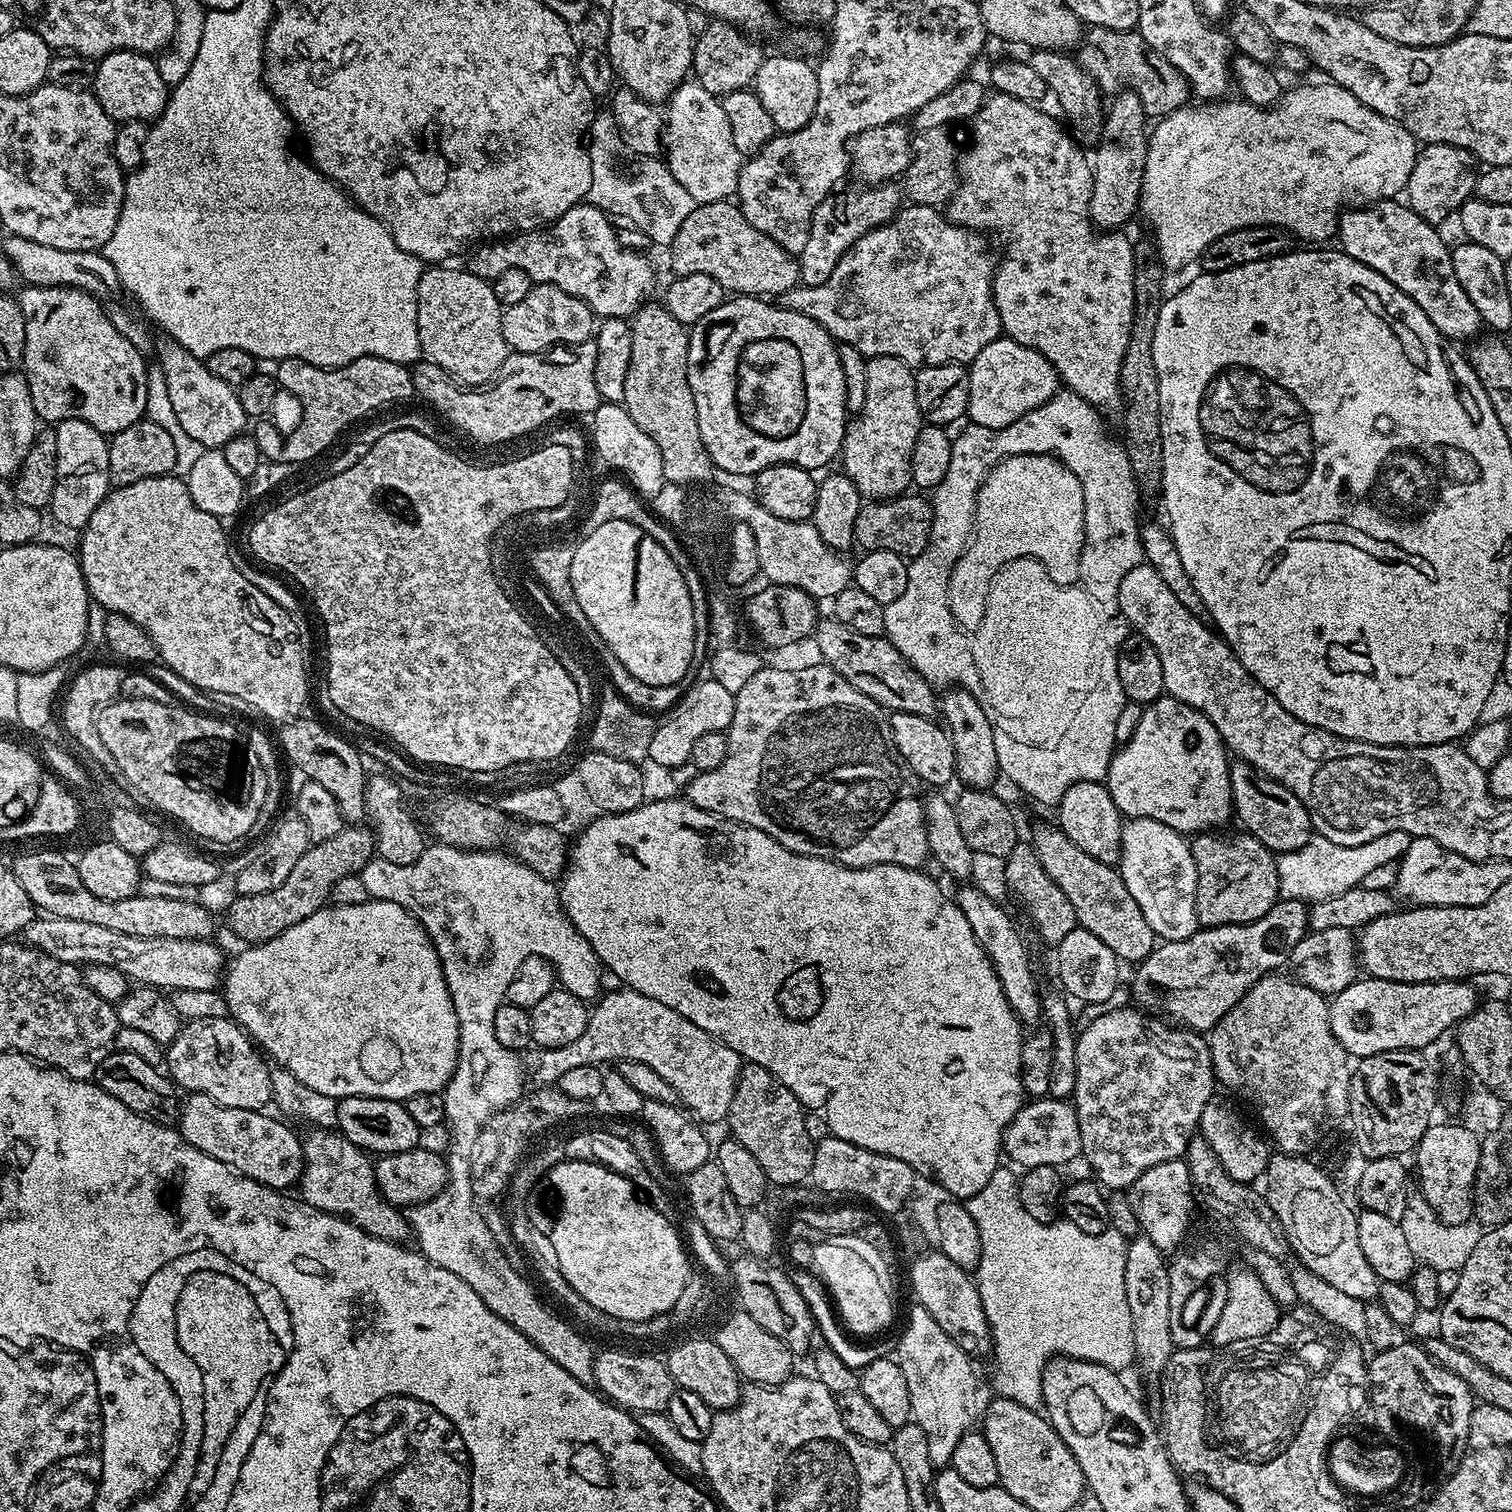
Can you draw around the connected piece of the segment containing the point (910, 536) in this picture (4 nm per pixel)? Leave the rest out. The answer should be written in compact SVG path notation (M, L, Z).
M901 494L890 500L865 503L858 510L858 518L854 518L852 539L861 544L864 552L874 550L890 550L890 554L898 554L911 562L922 550L926 550L930 530L932 529L932 506L927 499L913 494Z

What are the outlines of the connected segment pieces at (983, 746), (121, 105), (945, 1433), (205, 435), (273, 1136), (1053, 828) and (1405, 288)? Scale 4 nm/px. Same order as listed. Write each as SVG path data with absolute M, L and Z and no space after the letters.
M956 686L942 696L942 716L943 712L948 719L946 731L956 751L956 776L964 779L964 784L969 788L991 789L1000 772L998 754L994 750L996 728L993 717L982 710L980 697L967 692L963 686Z
M130 50L107 52L99 57L96 76L90 88L98 102L102 102L102 110L106 110L106 114L110 114L110 118L117 122L155 121L157 116L164 113L170 95L169 86L159 74L157 61L149 53Z
M916 1306L908 1316L908 1329L900 1336L898 1342L898 1363L902 1375L906 1377L906 1386L910 1386L910 1406L912 1407L912 1420L926 1433L926 1446L930 1449L930 1462L934 1466L944 1466L949 1463L954 1454L954 1446L962 1439L962 1434L973 1431L978 1420L978 1408L976 1412L976 1372L972 1369L969 1353L962 1351L930 1318L926 1309Z
M157 335L156 360L164 378L166 402L173 407L182 430L203 449L223 449L228 441L247 428L248 417L242 409L239 393L212 374L207 363L179 344L173 336Z
M194 1092L185 1095L179 1105L178 1131L183 1140L190 1142L190 1146L202 1150L202 1154L210 1154L210 1158L218 1158L223 1164L229 1165L233 1173L248 1176L268 1188L288 1190L291 1184L293 1187L299 1181L304 1169L302 1140L283 1124L285 1123L283 1119L275 1120L272 1116L264 1115L268 1114L260 1110L238 1110L230 1106L222 1106L214 1102L214 1098Z
M1055 823L1038 825L1032 832L1030 843L1046 874L1050 874L1050 878L1054 878L1054 883L1062 889L1062 894L1070 898L1079 927L1090 930L1094 938L1102 938L1102 942L1114 950L1116 959L1121 962L1139 962L1152 953L1158 938L1154 930L1150 930L1150 922L1146 922L1142 910L1138 910L1138 902L1130 898L1126 882L1122 882L1119 871L1113 865L1090 858L1090 854L1074 846L1074 842L1070 842L1070 838L1066 838Z
M1393 198L1369 203L1363 210L1341 211L1338 221L1339 240L1339 247L1347 256L1370 266L1370 270L1382 274L1382 278L1386 278L1391 284L1398 286L1398 290L1402 290L1402 294L1410 297L1424 311L1426 318L1430 318L1430 322L1434 322L1434 326L1440 331L1441 336L1452 342L1460 342L1456 340L1468 342L1481 335L1480 315L1478 310L1474 310L1474 302L1470 302L1470 298L1466 298L1466 290L1462 290L1462 285L1458 283L1458 274L1454 274L1454 262L1450 248L1443 244L1437 229L1420 218L1414 210L1408 207L1407 203Z

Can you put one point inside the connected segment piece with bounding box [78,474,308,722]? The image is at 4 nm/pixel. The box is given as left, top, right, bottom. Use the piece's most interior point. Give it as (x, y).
(149, 553)

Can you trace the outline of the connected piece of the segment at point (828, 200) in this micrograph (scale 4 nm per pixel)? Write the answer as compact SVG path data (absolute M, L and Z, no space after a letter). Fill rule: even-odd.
M876 182L871 186L860 186L857 192L840 192L828 196L819 204L812 215L810 238L806 238L806 250L798 257L800 265L800 284L803 287L818 286L834 274L834 266L871 228L877 228L893 220L902 207L902 192L892 182ZM840 192L840 193L839 193Z

